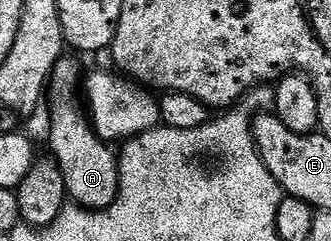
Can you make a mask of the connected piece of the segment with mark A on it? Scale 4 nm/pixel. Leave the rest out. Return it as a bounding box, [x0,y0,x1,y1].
[49,57,119,209]

